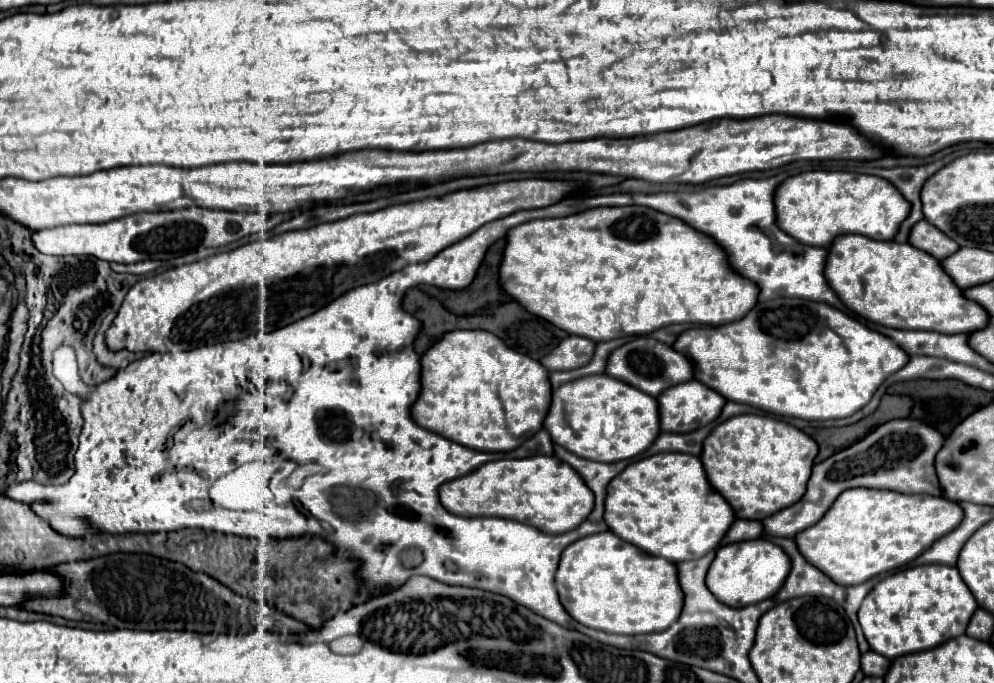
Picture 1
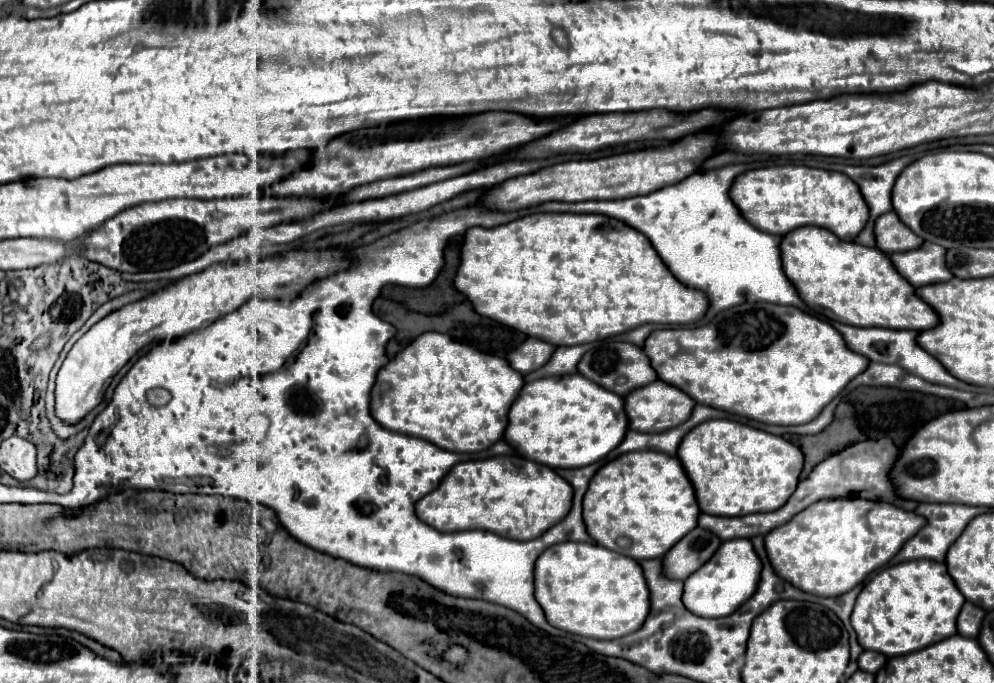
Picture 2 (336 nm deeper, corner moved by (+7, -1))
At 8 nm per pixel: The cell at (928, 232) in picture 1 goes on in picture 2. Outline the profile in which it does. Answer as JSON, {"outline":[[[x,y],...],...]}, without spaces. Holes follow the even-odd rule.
{"outline":[[[894,212],[878,216],[874,224],[874,236],[876,236],[876,248],[886,254],[914,250],[922,244],[920,236],[914,236],[914,232],[910,232],[904,224],[900,224],[900,218]]]}

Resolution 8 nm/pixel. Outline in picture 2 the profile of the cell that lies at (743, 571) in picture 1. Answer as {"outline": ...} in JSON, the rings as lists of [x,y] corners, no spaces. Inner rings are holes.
{"outline":[[[746,538],[726,540],[716,550],[716,556],[704,564],[704,568],[698,568],[688,580],[684,582],[684,594],[682,602],[688,610],[692,610],[698,616],[704,618],[720,618],[732,614],[752,592],[756,590],[756,584],[760,580],[760,560]]]}

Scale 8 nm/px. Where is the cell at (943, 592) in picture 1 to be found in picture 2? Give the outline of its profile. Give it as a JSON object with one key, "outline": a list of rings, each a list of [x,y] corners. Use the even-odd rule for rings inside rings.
{"outline":[[[910,560],[884,568],[862,588],[850,622],[864,650],[900,656],[956,634],[956,616],[962,604],[964,596],[948,576],[946,564],[932,560]]]}

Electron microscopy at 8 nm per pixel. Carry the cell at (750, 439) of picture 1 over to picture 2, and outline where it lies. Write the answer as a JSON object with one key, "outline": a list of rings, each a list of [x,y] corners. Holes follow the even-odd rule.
{"outline":[[[734,420],[698,424],[684,436],[676,456],[696,490],[700,512],[714,516],[746,516],[782,508],[796,490],[804,460],[792,442]]]}

